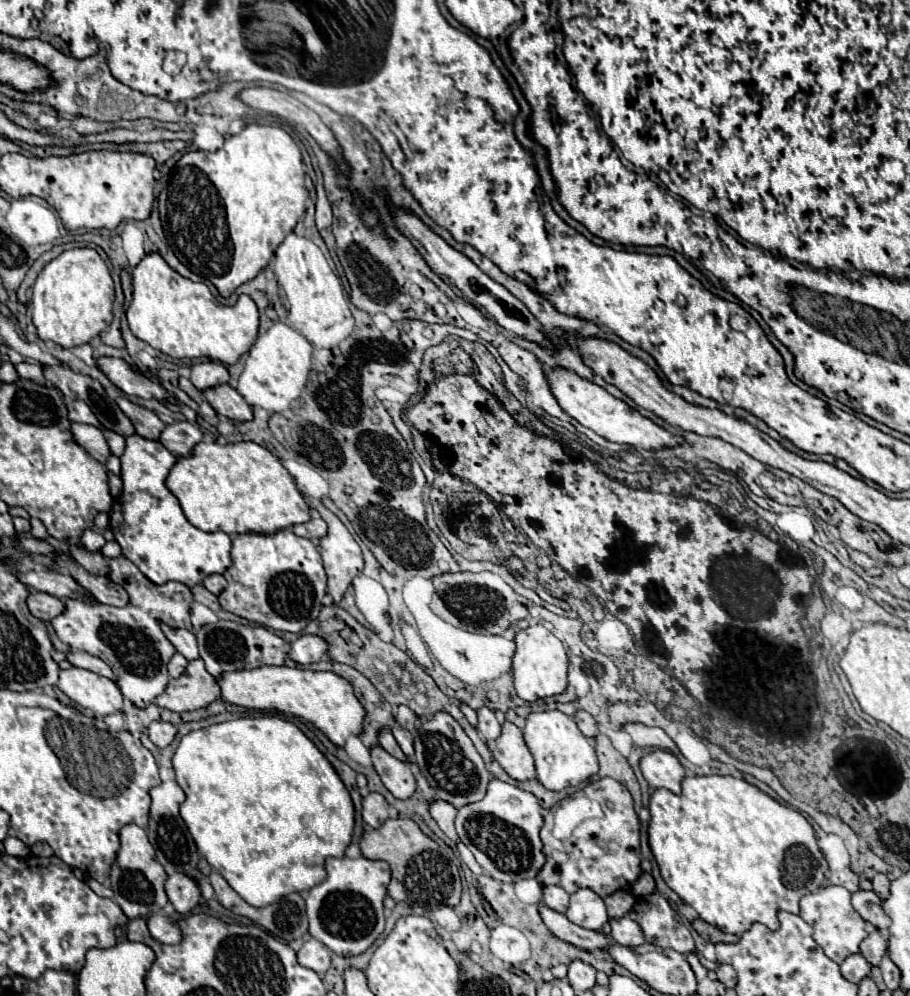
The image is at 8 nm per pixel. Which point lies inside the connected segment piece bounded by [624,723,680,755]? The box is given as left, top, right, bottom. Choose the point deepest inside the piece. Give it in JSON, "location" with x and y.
{"location":[643,736]}

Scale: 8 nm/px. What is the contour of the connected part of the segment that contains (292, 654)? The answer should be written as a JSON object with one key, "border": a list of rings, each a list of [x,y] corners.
{"border":[[[300,635],[292,645],[290,645],[290,651],[288,651],[288,657],[294,661],[294,663],[300,663],[300,665],[308,665],[308,663],[316,663],[320,659],[324,659],[328,651],[328,643],[318,637],[318,635]]]}

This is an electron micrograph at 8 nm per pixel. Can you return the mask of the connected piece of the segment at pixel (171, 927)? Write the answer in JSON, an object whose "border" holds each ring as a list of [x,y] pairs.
{"border":[[[154,913],[146,921],[148,921],[150,933],[156,941],[160,941],[160,943],[180,943],[182,931],[180,931],[176,919],[170,919],[162,913]]]}

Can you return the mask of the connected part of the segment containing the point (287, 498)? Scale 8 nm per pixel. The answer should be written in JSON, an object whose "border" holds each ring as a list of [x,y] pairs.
{"border":[[[214,441],[198,443],[192,457],[178,459],[166,485],[180,501],[186,519],[202,531],[272,535],[280,529],[308,523],[312,517],[294,477],[284,469],[280,459],[262,445],[250,441],[228,445]]]}

